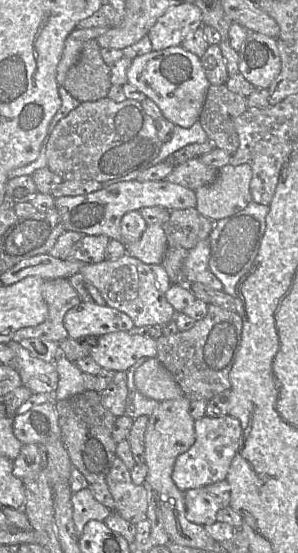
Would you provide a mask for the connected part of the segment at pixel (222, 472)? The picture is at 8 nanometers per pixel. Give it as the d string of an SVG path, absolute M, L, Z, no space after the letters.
M230 415L218 418L204 416L195 420L194 429L196 436L194 444L176 458L172 472L172 480L183 493L226 479L241 442L240 421Z

